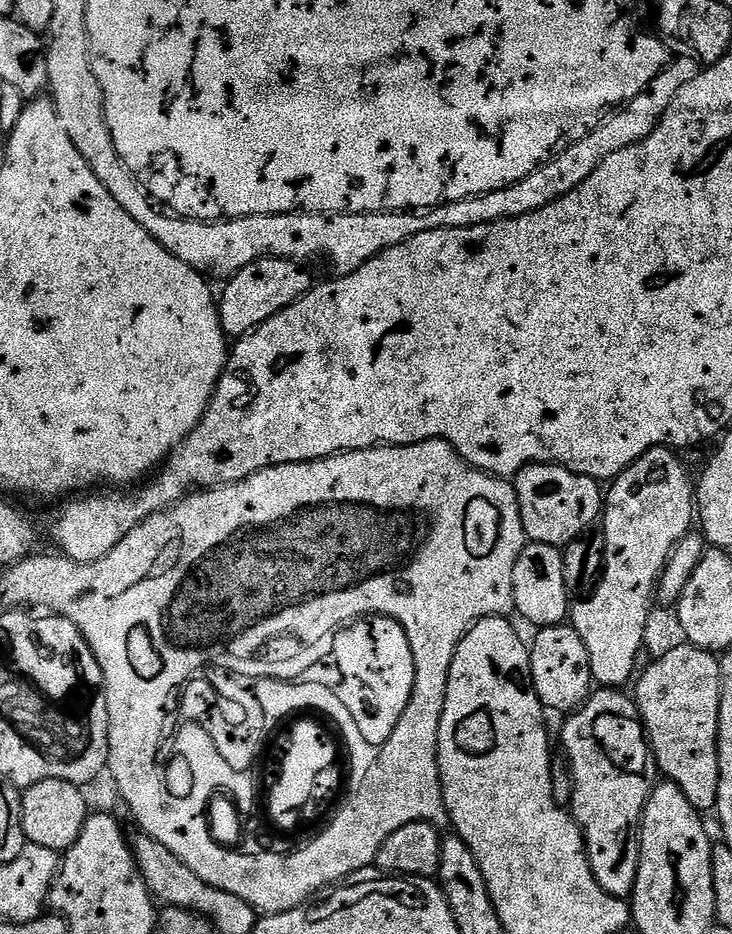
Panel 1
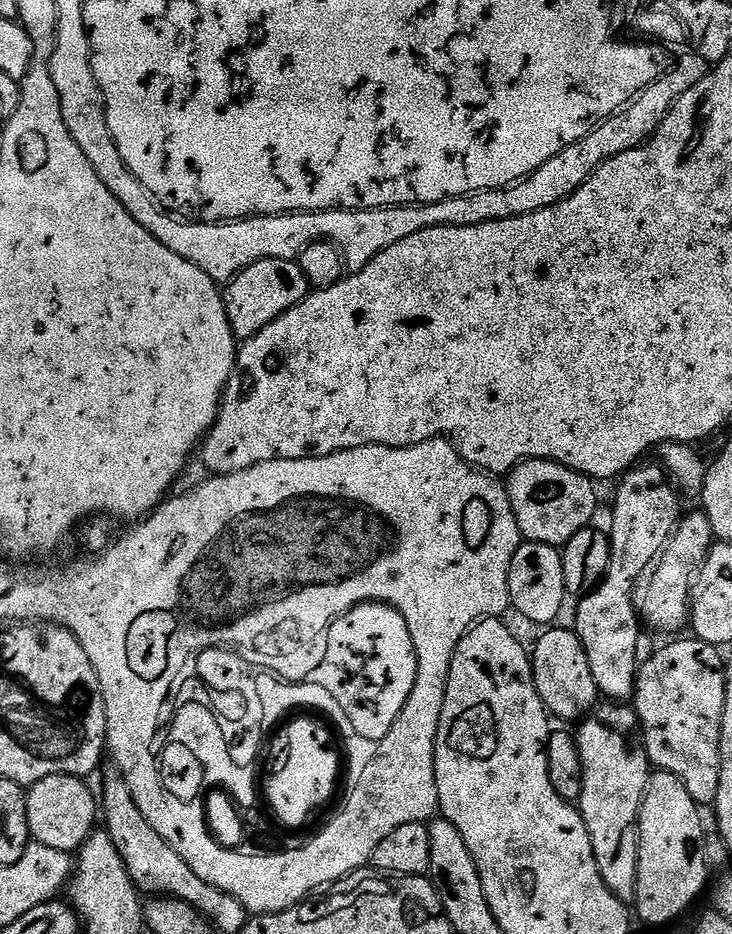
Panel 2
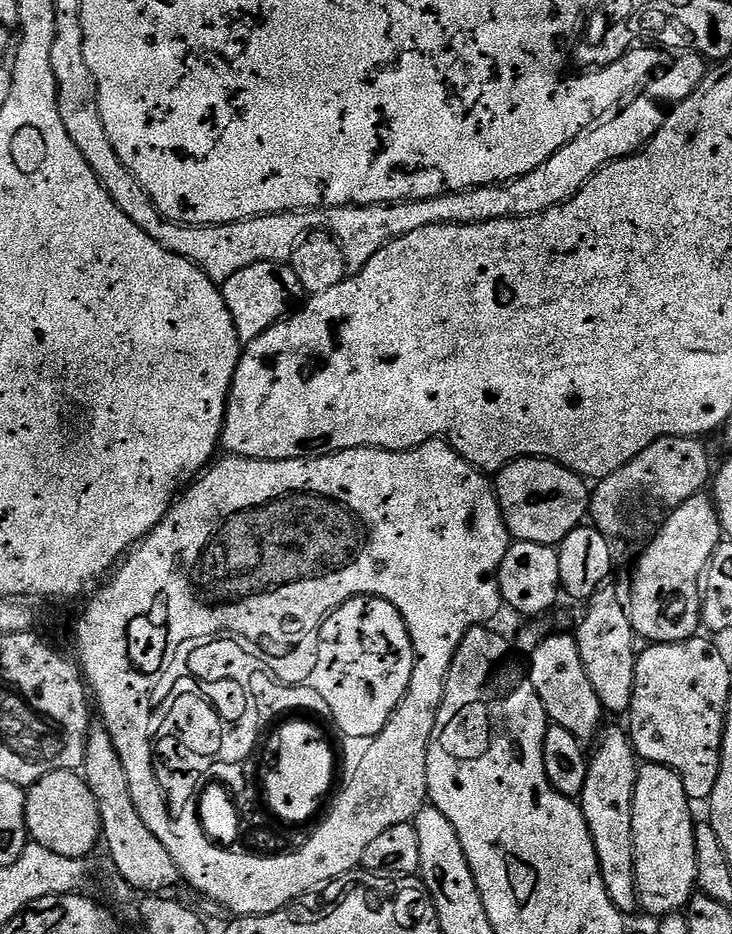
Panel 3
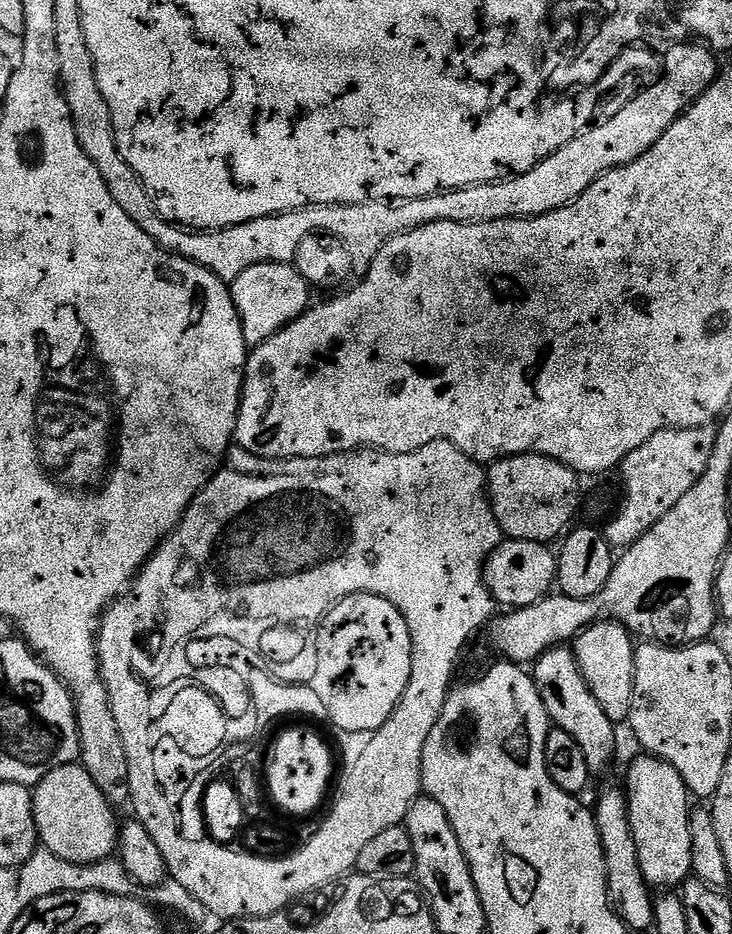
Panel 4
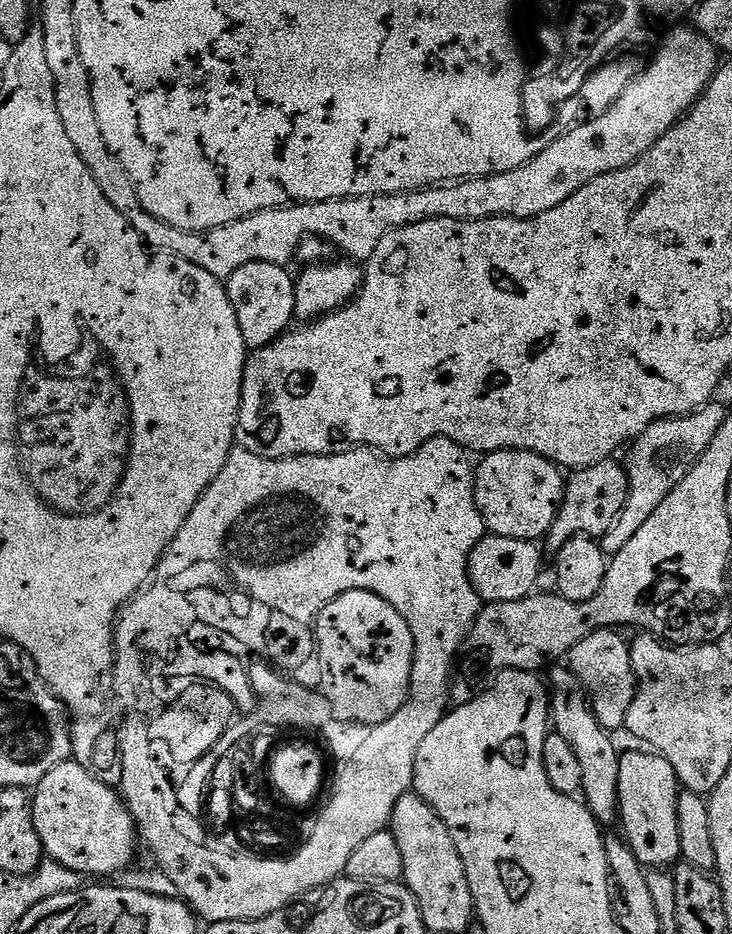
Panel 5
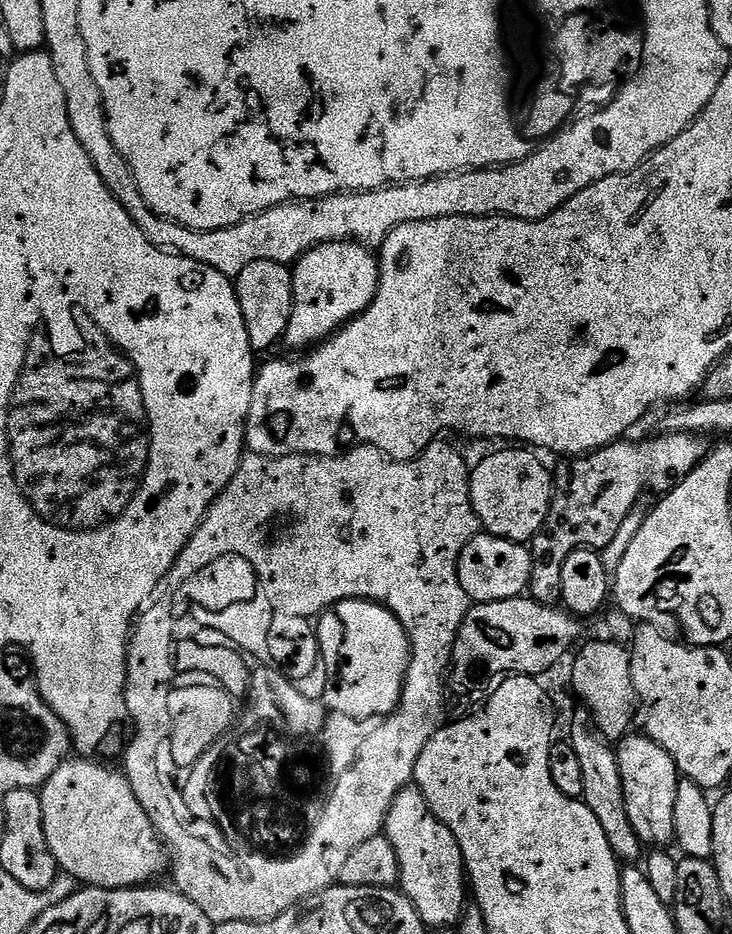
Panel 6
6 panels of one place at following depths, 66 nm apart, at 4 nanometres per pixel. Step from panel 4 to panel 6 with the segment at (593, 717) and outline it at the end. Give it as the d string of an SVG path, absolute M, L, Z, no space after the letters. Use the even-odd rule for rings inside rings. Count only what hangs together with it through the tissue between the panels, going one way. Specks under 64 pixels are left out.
M584 724L573 726L570 743L574 753L578 754L579 765L582 766L584 805L594 810L594 818L602 822L602 830L606 830L610 850L614 850L617 860L621 862L639 861L642 856L642 853L640 854L642 845L638 834L634 834L634 826L630 826L630 814L626 814L626 798L622 794L622 774L618 770L616 748L605 736L600 735L595 727L587 728ZM638 858L639 860L636 860Z

